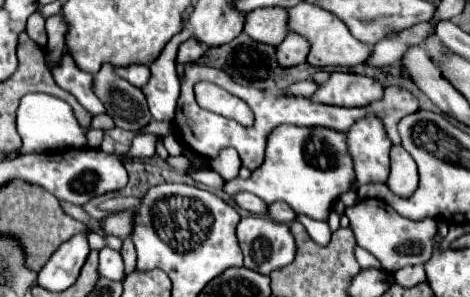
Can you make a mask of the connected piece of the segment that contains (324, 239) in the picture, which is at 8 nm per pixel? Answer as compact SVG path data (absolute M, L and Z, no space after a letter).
M296 215L296 221L300 221L306 231L312 235L312 239L320 245L326 245L330 241L330 227L328 221L316 221L316 219L308 219L308 215Z

